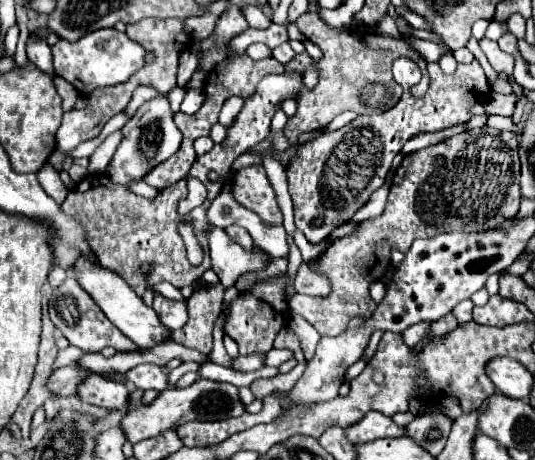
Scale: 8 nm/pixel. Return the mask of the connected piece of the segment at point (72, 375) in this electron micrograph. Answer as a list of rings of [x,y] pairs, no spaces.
[[[61,367],[49,375],[47,389],[57,397],[76,396],[79,381],[81,381],[81,371],[75,371],[73,367]]]

